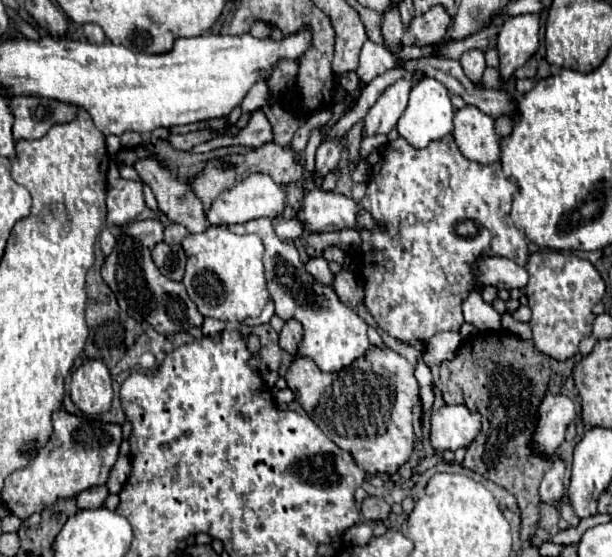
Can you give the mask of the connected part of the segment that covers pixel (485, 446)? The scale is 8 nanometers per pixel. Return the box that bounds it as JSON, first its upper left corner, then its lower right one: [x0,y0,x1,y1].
[441,330,551,540]

